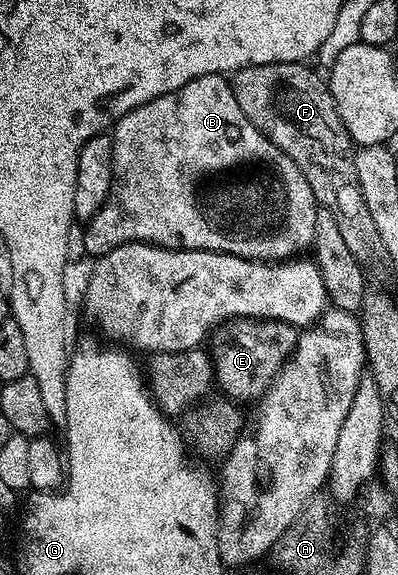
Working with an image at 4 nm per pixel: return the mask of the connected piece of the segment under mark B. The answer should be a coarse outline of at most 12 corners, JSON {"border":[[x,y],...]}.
{"border":[[192,78],[118,119],[85,221],[121,244],[298,258],[318,199]]}

